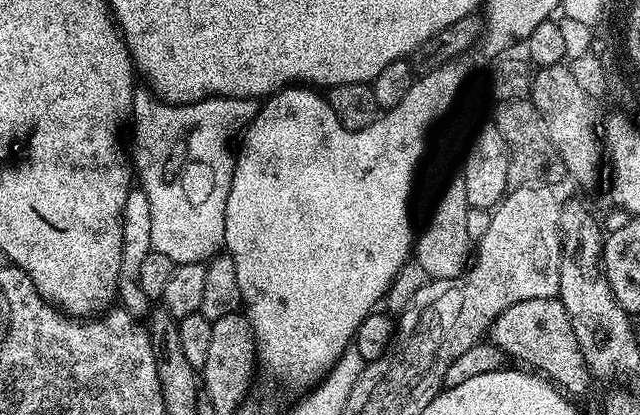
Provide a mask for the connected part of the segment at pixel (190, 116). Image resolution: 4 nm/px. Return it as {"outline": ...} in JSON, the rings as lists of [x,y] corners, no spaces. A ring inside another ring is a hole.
{"outline":[[[135,89],[132,166],[136,171],[137,185],[144,196],[148,196],[148,205],[152,208],[153,250],[168,256],[168,260],[175,264],[181,264],[205,263],[225,247],[224,212],[236,161],[232,150],[230,154],[230,145],[233,142],[235,145],[236,139],[258,115],[259,109],[259,103],[252,98],[205,98],[203,102],[189,102],[186,106],[171,106],[155,97],[149,89]]]}

